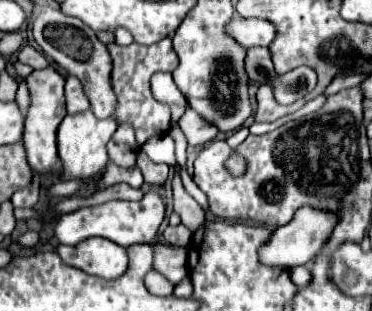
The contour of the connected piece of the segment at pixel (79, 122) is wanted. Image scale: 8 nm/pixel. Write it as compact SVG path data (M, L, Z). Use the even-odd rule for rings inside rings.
M91 109L75 115L67 115L57 131L57 149L59 157L63 161L63 179L87 179L107 165L107 141L113 137L117 129L117 121L113 117L107 119L97 119Z

